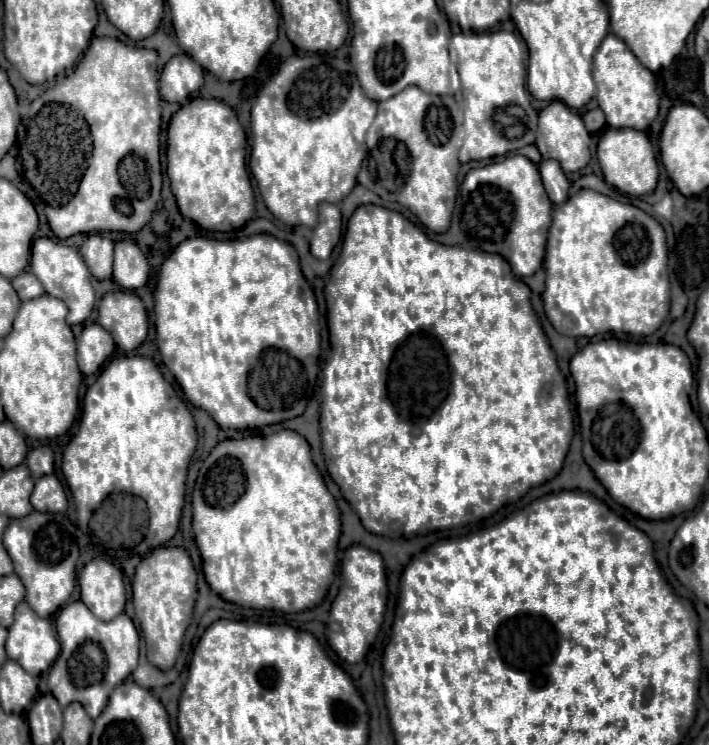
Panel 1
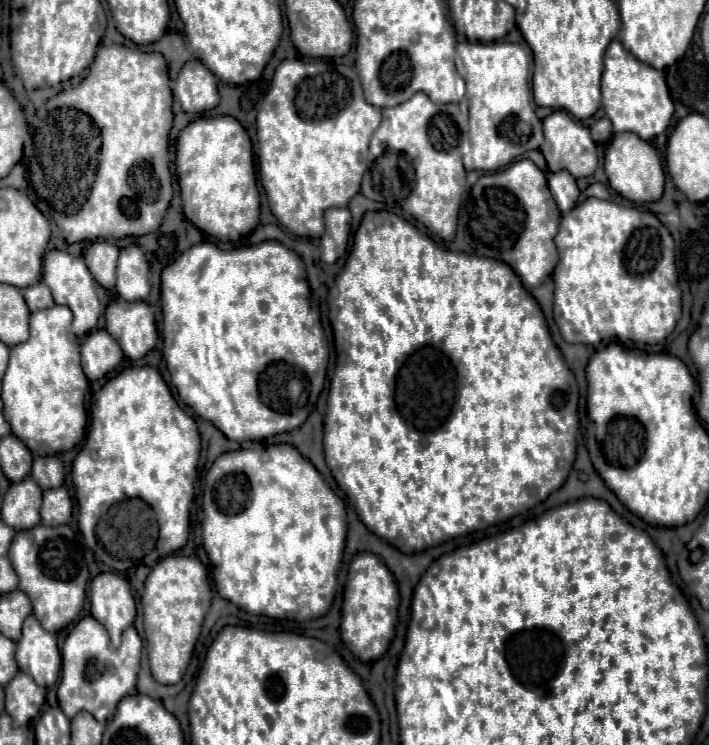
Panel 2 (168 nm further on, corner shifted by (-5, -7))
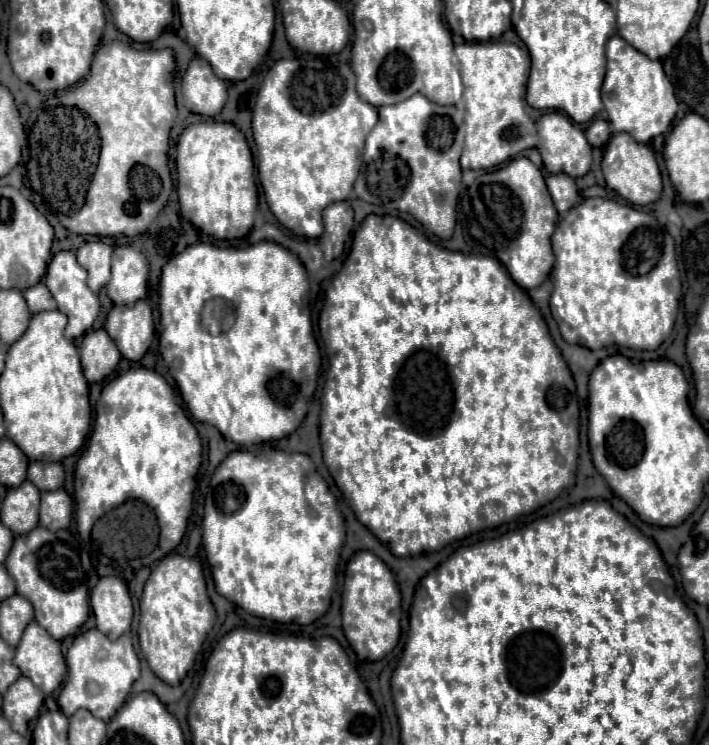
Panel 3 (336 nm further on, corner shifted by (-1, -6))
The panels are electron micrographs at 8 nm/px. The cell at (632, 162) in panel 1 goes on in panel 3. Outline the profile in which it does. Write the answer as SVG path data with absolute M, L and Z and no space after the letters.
M613 134L611 140L607 142L605 156L603 156L603 176L611 190L615 190L621 198L625 198L637 206L655 202L663 190L659 166L657 166L657 174L655 174L655 156L653 156L651 148L647 144L635 142L629 134Z

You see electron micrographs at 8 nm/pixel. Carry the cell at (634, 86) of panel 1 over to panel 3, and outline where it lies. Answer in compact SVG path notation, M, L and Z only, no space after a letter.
M617 34L607 42L607 74L601 98L609 114L613 132L627 132L637 142L649 144L655 136L665 134L677 114L677 98L671 80L665 76L659 60L647 58Z

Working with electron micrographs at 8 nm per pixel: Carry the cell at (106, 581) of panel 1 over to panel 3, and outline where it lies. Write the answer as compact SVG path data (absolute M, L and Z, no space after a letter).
M105 576L91 592L91 608L97 620L97 628L115 640L129 632L133 618L133 604L127 584L117 576Z

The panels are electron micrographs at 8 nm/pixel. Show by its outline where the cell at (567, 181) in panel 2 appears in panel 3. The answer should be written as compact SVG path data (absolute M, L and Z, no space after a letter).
M547 174L547 188L549 188L549 194L555 202L555 208L559 210L561 216L567 214L567 210L571 210L577 200L579 200L579 190L577 190L577 184L573 178L567 178L567 174Z

